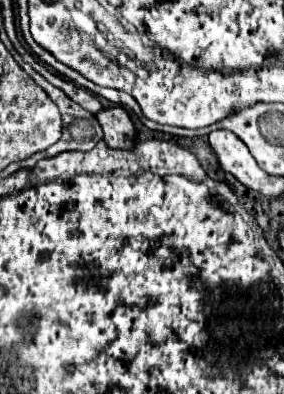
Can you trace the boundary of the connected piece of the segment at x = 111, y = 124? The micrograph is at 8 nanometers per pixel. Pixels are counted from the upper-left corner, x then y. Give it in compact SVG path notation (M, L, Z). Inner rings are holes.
M107 107L95 113L101 129L103 141L113 149L129 149L135 135L135 127L123 107Z

